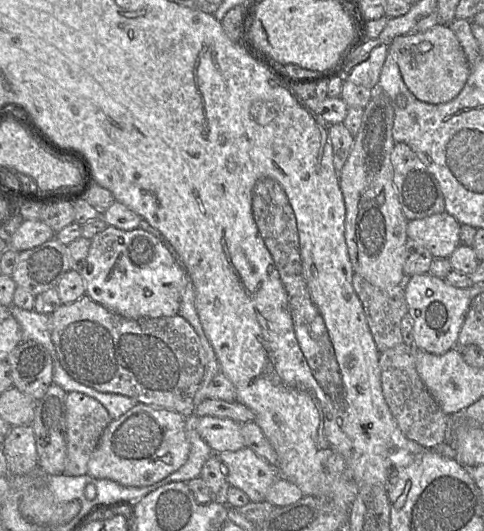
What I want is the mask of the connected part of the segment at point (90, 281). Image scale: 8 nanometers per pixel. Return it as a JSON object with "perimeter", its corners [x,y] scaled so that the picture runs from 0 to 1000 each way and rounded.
{"perimeter":[[[223,424],[192,444],[178,497],[163,514],[176,531],[178,557],[254,597],[269,601],[353,597],[370,588],[380,542],[380,505],[337,452],[289,427],[252,433]]]}

